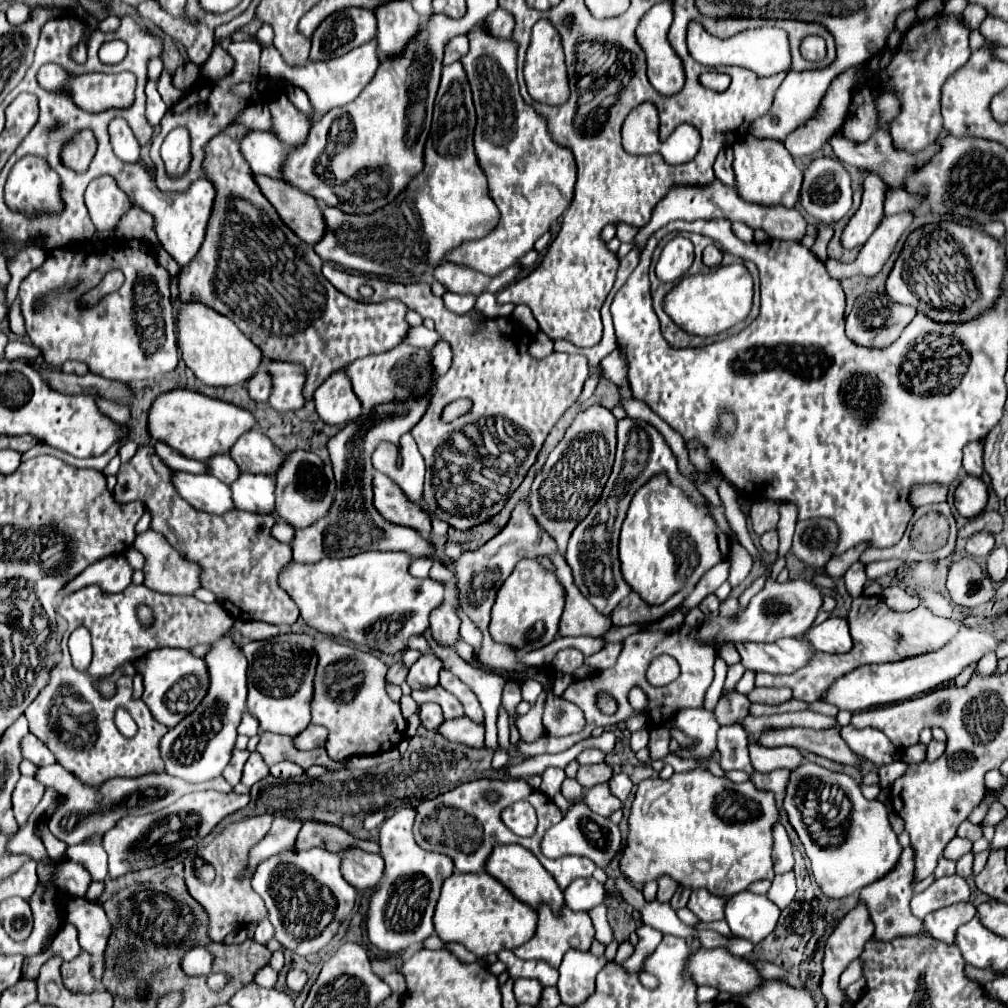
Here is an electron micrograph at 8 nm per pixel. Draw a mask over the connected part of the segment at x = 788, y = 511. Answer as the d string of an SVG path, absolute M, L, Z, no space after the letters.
M781 503L779 507L779 522L777 532L779 537L778 555L773 564L781 556L785 556L791 548L792 539L797 522L797 507L792 503Z

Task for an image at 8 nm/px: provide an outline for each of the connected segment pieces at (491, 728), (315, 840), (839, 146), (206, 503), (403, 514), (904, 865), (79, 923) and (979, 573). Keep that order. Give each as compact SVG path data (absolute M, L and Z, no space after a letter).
M430 629L426 631L426 641L430 641L432 649L436 651L436 655L442 659L444 667L460 677L478 697L482 711L484 711L484 725L486 725L486 745L496 749L496 719L498 719L498 707L500 707L500 697L502 697L502 687L504 687L504 679L496 677L496 675L488 675L482 673L474 667L470 667L466 661L460 659L460 655L452 653L452 651L444 651L442 647L438 647L438 643L432 639Z
M306 823L302 831L298 833L298 847L300 849L312 849L322 847L332 853L338 853L346 847L360 847L370 853L379 853L380 847L376 841L354 839L340 827L328 827L322 823Z
M884 93L884 97L878 99L878 109L880 109L880 115L882 115L882 129L876 131L874 137L872 137L868 143L864 143L864 145L850 145L850 143L844 141L842 137L840 137L840 139L834 137L834 141L830 141L830 143L832 143L832 149L834 149L836 157L838 157L840 161L844 161L846 165L866 167L866 171L878 173L878 177L886 183L888 189L892 189L892 191L894 191L894 189L906 189L908 171L918 171L920 167L924 167L924 165L940 151L940 147L938 147L936 143L932 143L930 147L926 147L926 149L924 149L922 153L918 153L918 155L908 155L908 153L896 151L896 149L892 147L892 139L888 131L888 125L889 122L894 119L896 111L898 111L898 103L896 103L896 99L890 97L890 93Z
M174 471L172 483L174 489L178 489L178 495L182 495L182 499L186 499L192 507L200 511L220 515L234 507L230 497L230 487L206 473L194 475L184 471Z
M374 473L374 507L390 523L412 527L424 537L428 537L432 531L430 515L418 503L412 503L384 473Z
M906 847L902 851L898 869L890 871L890 875L878 879L876 883L872 883L870 887L864 887L860 891L860 901L868 907L870 919L876 925L876 933L874 937L886 941L886 939L894 939L898 935L916 935L922 931L922 921L916 919L910 911L910 897L912 897L912 883L914 883L914 859L916 859L916 851L914 847Z
M82 897L68 899L68 903L64 905L64 919L76 925L78 943L84 951L88 951L92 957L104 955L110 937L110 923L100 905Z
M960 559L950 565L946 589L950 599L964 607L976 607L990 599L990 577L974 559Z

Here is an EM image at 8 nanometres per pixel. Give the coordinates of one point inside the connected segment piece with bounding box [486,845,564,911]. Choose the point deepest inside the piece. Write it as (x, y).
(520, 872)

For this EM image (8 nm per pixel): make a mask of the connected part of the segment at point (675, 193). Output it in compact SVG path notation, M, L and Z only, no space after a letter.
M714 179L708 185L692 185L692 183L680 183L670 187L670 191L660 199L660 203L652 211L652 219L646 227L642 227L636 235L636 239L628 245L628 249L638 249L644 251L646 241L650 239L652 231L658 231L666 223L674 219L686 219L686 221L696 221L696 219L728 219L728 221L742 221L748 223L754 229L764 229L770 239L786 239L786 241L802 241L806 233L806 221L796 209L786 209L786 207L764 207L756 203L744 201L734 187L722 185L718 179Z

